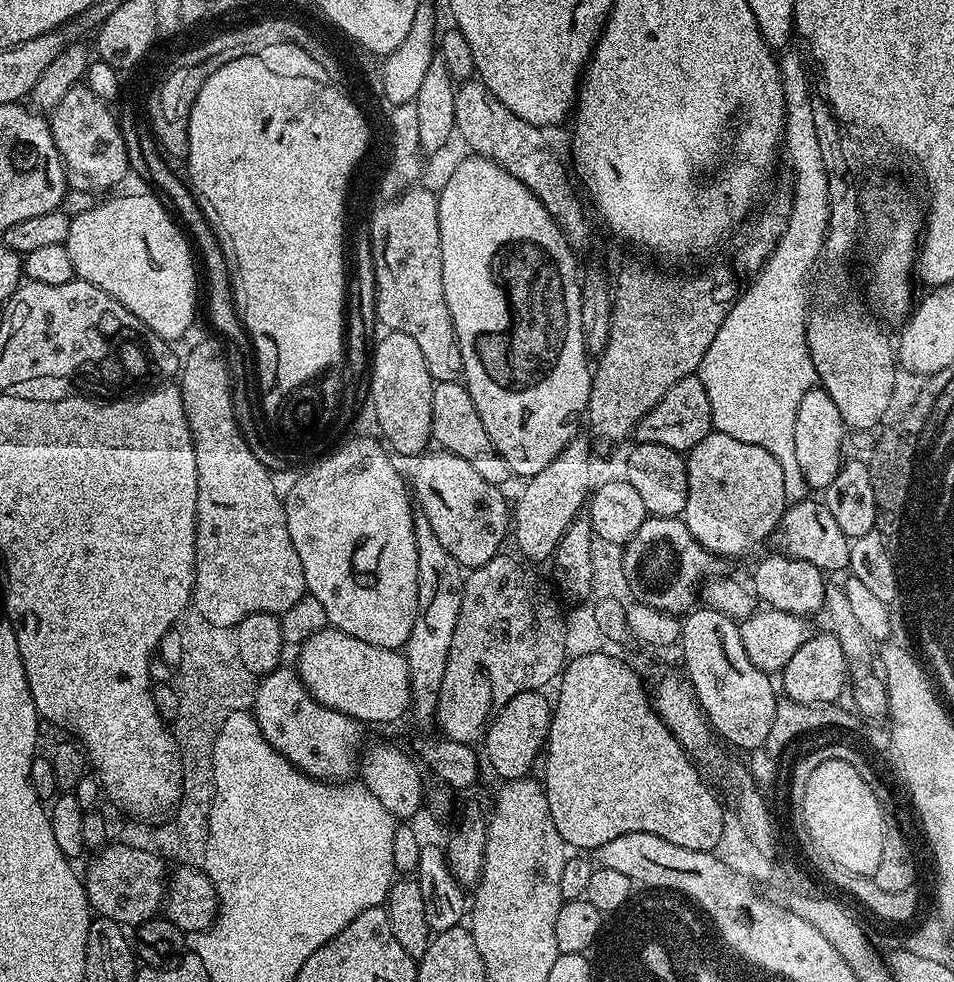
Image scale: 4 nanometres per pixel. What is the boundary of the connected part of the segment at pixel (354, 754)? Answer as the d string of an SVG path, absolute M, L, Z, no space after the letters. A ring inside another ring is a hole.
M291 667L288 668L275 668L254 688L250 711L266 742L270 742L270 746L274 746L274 750L278 750L278 754L287 758L296 769L313 776L315 780L351 781L358 772L365 729L359 720L319 704L306 690L299 675Z

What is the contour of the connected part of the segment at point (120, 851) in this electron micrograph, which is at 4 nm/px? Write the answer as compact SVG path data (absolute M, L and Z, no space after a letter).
M115 842L95 853L96 856L82 872L89 909L96 916L110 918L121 926L139 926L153 919L166 900L166 875L152 853Z

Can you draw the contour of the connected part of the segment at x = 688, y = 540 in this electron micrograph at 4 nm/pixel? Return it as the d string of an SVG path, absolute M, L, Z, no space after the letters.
M649 516L644 520L628 543L623 545L623 563L631 599L659 612L673 614L687 613L697 603L702 588L700 580L725 575L725 561L706 551L690 534L683 519L674 516Z

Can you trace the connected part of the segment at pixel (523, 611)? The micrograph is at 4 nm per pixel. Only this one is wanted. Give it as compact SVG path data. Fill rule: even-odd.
M497 554L490 562L484 566L471 569L465 577L463 586L462 606L459 607L458 622L455 623L453 641L450 644L450 654L447 655L446 673L443 675L442 690L439 691L439 705L436 707L435 723L438 722L438 729L447 739L452 741L462 741L464 743L473 743L481 735L487 722L491 720L499 710L515 694L520 692L541 691L546 688L551 681L552 683L559 677L567 663L567 624L564 610L562 612L557 600L554 598L555 593L551 587L547 586L532 573L528 572L526 567L519 559L514 560L505 554Z

